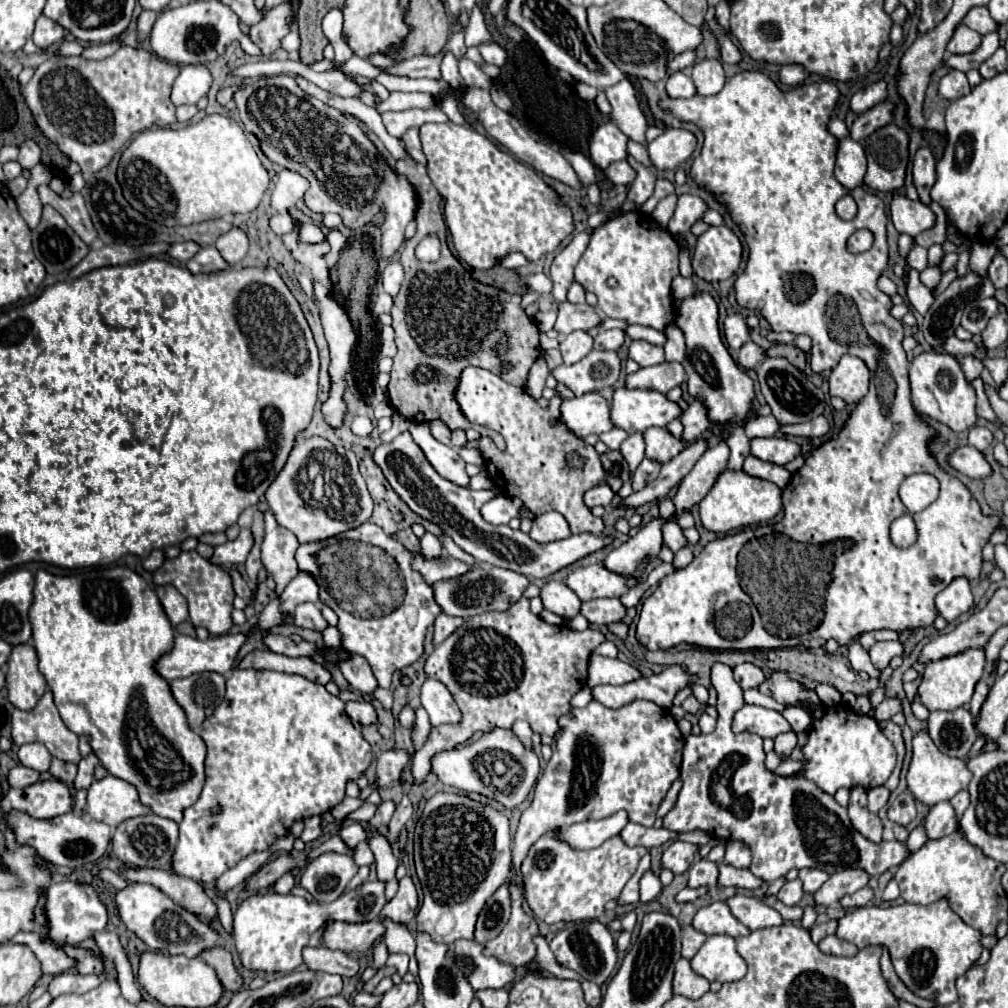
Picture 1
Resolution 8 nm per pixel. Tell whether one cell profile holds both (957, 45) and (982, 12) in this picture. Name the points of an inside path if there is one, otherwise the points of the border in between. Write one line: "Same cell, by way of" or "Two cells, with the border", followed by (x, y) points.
Two cells, with the border (961, 23), (965, 24), (966, 26), (968, 26), (968, 28), (971, 28), (972, 30), (975, 30), (976, 32), (979, 32), (981, 35), (983, 35)

